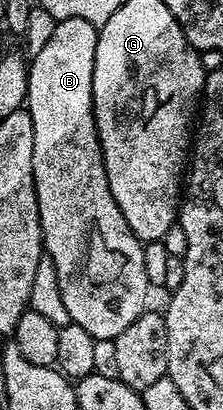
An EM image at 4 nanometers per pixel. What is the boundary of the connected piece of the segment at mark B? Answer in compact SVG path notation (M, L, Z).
M76 18L58 20L52 26L55 27L52 28L51 35L40 44L35 59L32 57L27 67L27 101L25 103L25 109L31 113L33 120L33 176L39 205L39 219L43 229L43 249L46 257L53 260L53 268L57 268L57 288L61 288L61 300L69 311L71 321L77 323L81 328L85 328L85 332L89 332L89 336L93 336L96 340L103 340L103 338L114 340L117 336L121 336L121 332L125 332L125 328L129 328L129 324L133 324L133 320L137 320L137 316L142 314L148 305L149 283L145 276L144 243L140 242L137 236L133 236L129 224L125 224L125 216L121 216L121 208L117 208L117 200L113 200L113 192L109 192L109 180L97 136L95 105L93 104L93 64L99 39L98 29L93 24L89 24L89 20L77 20Z

